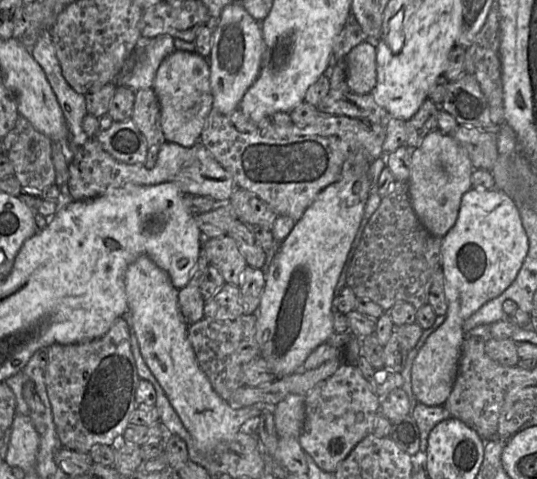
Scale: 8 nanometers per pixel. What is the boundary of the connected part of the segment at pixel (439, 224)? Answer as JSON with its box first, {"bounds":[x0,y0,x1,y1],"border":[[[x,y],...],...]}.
{"bounds":[409,129,473,238],"border":[[[435,129],[420,146],[411,148],[409,194],[412,207],[422,225],[434,236],[443,238],[454,226],[462,196],[472,185],[473,166],[466,150],[452,135]]]}

